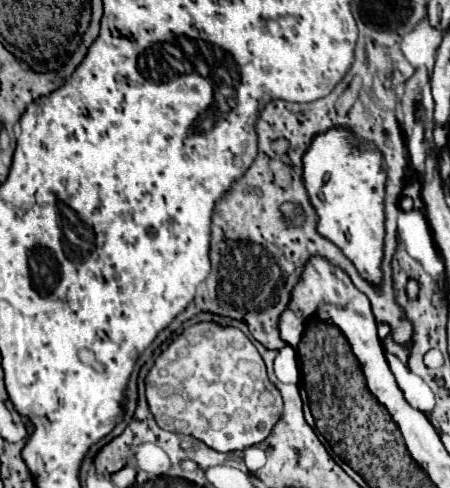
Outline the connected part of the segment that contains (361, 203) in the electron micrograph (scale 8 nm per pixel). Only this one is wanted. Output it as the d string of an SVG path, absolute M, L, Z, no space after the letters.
M333 128L315 136L303 158L303 180L317 208L319 224L317 230L331 240L341 252L355 264L357 272L371 286L381 286L383 272L383 236L385 236L385 216L383 216L383 192L385 174L381 172L381 156L355 146L347 130Z

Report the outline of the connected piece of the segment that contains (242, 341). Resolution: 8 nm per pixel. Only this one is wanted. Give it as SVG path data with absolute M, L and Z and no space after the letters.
M217 324L189 326L171 346L155 360L147 380L147 402L157 424L169 432L189 434L205 442L217 452L235 452L259 444L269 436L273 424L281 416L281 394L265 372L265 362L251 340L237 328L221 328Z

